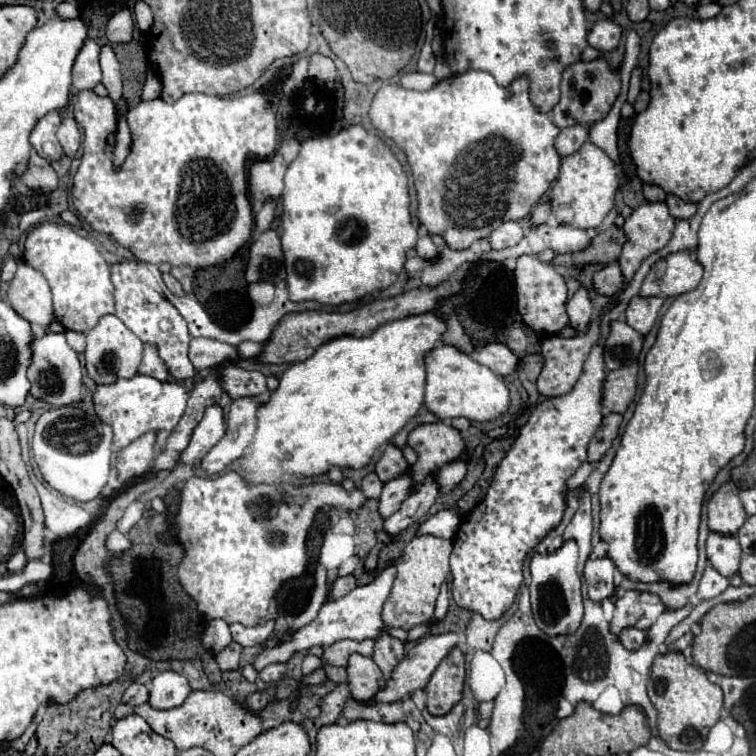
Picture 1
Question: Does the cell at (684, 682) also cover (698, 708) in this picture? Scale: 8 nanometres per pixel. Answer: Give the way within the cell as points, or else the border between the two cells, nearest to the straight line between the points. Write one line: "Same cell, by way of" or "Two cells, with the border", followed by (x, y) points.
Same cell, by way of (688, 689)

